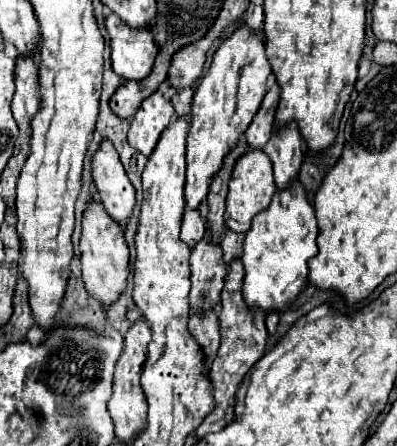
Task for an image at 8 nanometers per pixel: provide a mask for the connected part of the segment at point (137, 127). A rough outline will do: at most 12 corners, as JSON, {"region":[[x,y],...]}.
{"region":[[159,91],[133,115],[129,145],[149,157],[175,109]]}

